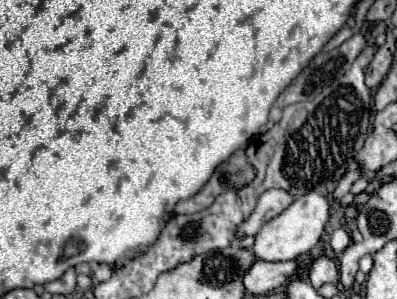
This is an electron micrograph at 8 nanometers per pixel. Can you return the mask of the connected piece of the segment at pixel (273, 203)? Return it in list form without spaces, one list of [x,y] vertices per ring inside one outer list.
[[[267,189],[259,201],[255,211],[251,213],[251,217],[247,221],[243,221],[237,229],[237,237],[243,235],[255,235],[263,223],[267,223],[269,219],[273,219],[275,215],[279,215],[283,209],[287,209],[293,203],[293,195],[287,193],[285,189]]]

